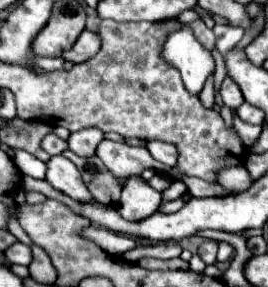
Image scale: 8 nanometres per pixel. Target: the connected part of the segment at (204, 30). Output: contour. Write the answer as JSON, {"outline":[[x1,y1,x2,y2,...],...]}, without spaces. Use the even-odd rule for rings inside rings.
{"outline":[[193,21,193,23,189,23,187,27,193,31,193,35,199,39,199,43,201,43,207,51,213,51,213,49,215,49,215,35,213,35,213,29,205,27,203,21]]}

